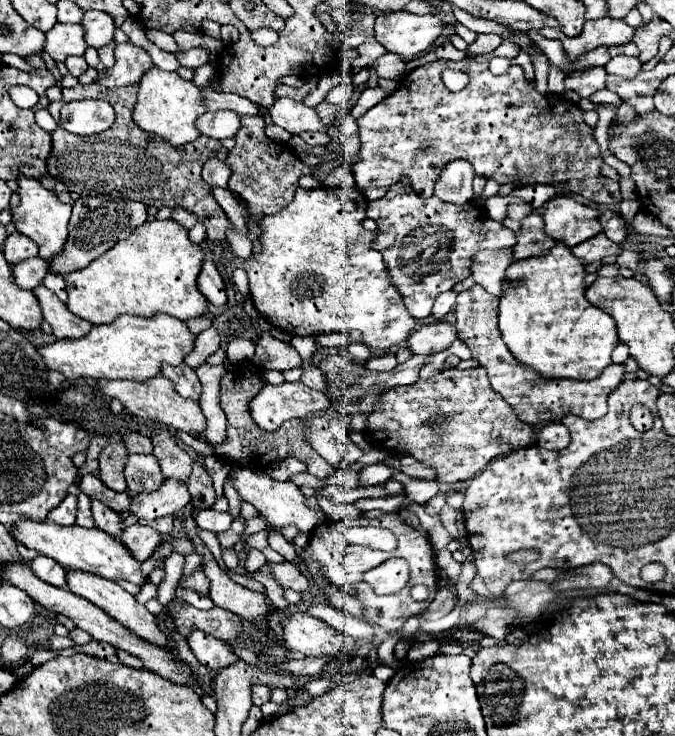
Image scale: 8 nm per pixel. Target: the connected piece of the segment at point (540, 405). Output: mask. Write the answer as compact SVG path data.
M474 285L456 297L456 331L458 339L468 345L472 357L488 371L492 389L502 393L506 401L514 407L520 421L538 425L544 421L562 421L564 415L572 413L582 419L600 419L606 415L608 395L620 385L624 375L624 365L608 365L596 381L540 381L532 369L516 365L516 359L508 351L498 331L498 297L490 295L482 285Z

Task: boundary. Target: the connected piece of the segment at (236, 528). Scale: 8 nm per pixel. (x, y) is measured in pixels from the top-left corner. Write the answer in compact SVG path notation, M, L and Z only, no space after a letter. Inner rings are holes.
M238 517L238 519L234 519L234 523L230 525L228 531L216 535L218 541L220 541L220 549L222 549L222 551L230 549L230 547L236 543L236 537L240 537L240 529L244 529L244 519Z

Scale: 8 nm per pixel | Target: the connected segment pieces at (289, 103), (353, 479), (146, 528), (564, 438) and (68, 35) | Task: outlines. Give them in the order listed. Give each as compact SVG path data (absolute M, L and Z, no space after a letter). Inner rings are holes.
M276 99L270 115L276 125L292 135L300 135L304 131L328 131L312 107L306 107L304 103L298 103L294 99Z
M336 469L332 477L328 477L326 485L340 485L340 487L355 488L358 487L359 473L356 471L342 471L342 469Z
M130 525L122 531L124 545L128 545L128 549L132 549L132 555L138 561L146 561L156 547L166 539L166 535L162 535L158 529L154 529L152 525Z
M548 423L540 429L538 433L538 447L542 449L552 449L552 451L560 451L566 449L570 443L570 433L566 429L566 425L562 423Z
M58 23L46 33L44 51L54 61L64 61L68 55L84 55L86 49L84 25L80 23Z

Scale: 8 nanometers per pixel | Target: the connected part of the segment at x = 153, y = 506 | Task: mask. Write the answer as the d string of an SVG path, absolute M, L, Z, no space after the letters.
M166 479L164 485L154 493L138 493L138 495L132 495L132 499L134 503L130 511L120 513L122 519L128 517L128 513L132 513L132 515L138 515L140 519L152 521L184 509L192 501L192 495L188 493L188 483L178 479Z

